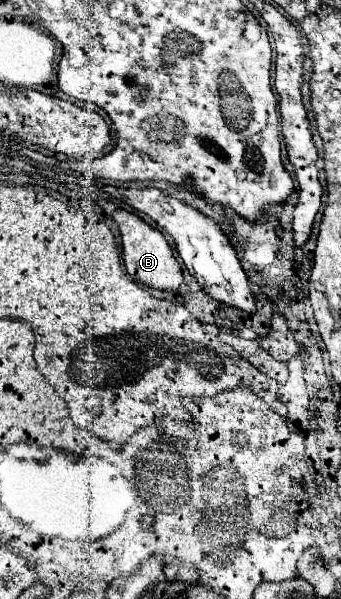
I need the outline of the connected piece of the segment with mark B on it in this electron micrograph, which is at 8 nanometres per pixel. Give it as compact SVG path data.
M115 209L111 213L111 217L115 219L115 223L121 231L121 245L123 245L121 257L123 257L127 273L137 283L143 283L147 287L163 289L163 291L175 291L183 283L183 273L181 273L177 259L173 257L173 251L169 247L167 239L163 237L163 233L159 229L151 227L149 223L145 223L139 215L125 211L125 209Z

